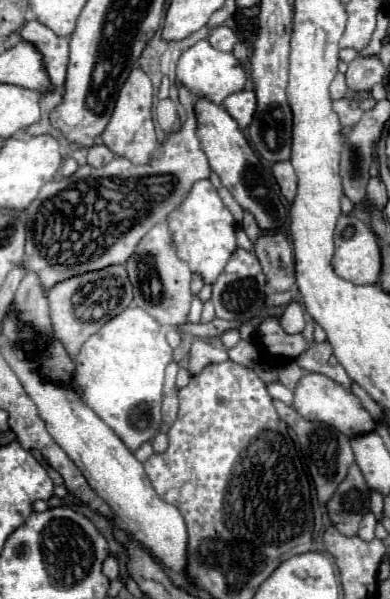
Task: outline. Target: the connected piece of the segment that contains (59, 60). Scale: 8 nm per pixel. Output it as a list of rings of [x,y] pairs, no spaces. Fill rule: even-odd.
[[[31,20],[23,26],[21,38],[27,42],[33,42],[41,54],[45,54],[45,66],[49,70],[49,78],[53,82],[53,88],[63,90],[65,88],[65,72],[69,62],[69,42],[63,36],[57,36],[51,28],[45,24]]]

